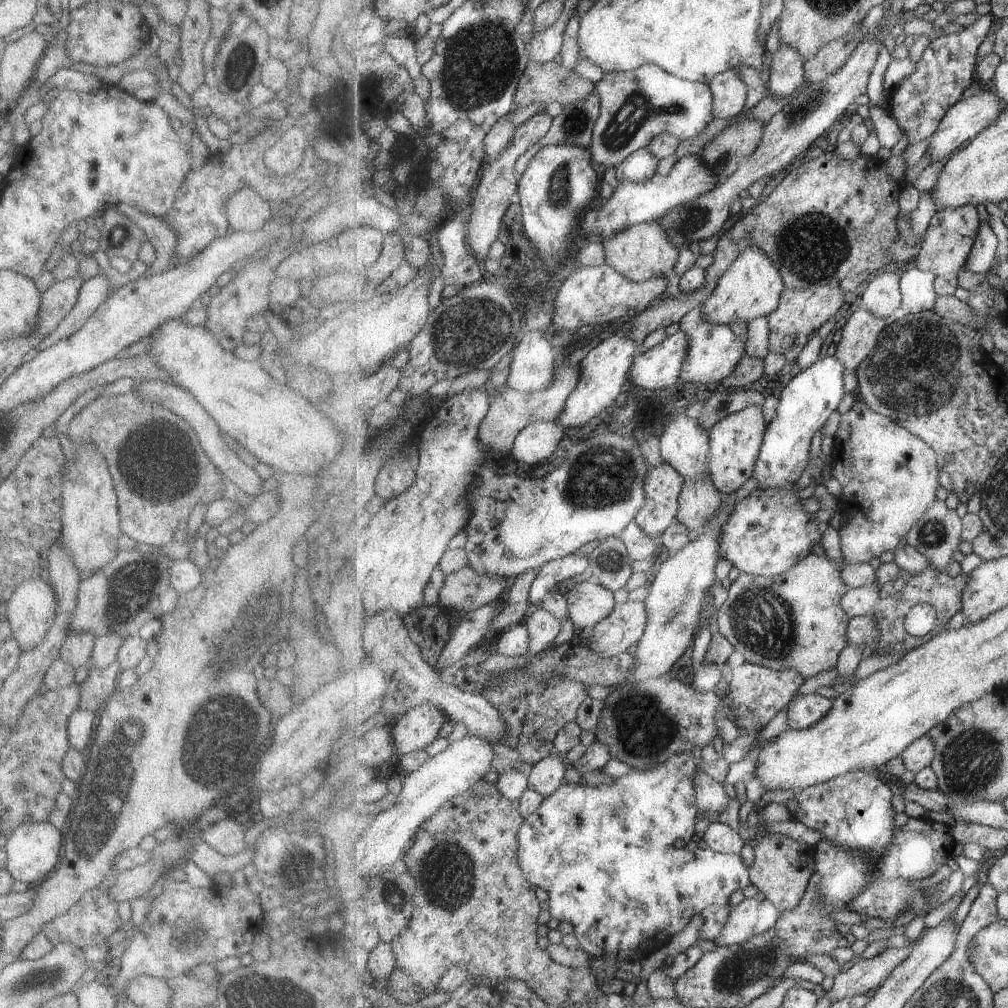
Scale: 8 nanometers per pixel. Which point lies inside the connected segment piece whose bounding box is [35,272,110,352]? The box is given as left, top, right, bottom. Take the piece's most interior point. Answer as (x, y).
(92, 292)

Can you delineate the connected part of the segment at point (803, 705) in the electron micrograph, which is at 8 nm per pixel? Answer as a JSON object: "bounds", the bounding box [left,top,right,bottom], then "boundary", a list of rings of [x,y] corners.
{"bounds":[788,693,833,729],"boundary":[[[817,693],[797,695],[788,707],[790,728],[806,729],[819,722],[833,708],[833,701]]]}

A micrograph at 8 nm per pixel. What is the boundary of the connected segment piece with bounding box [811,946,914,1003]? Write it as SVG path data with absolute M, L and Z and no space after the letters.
M913 946L893 947L872 959L859 958L850 969L835 977L830 991L822 990L820 984L811 985L811 990L817 998L829 997L833 1003L847 997L865 995L873 988L878 989L913 951Z

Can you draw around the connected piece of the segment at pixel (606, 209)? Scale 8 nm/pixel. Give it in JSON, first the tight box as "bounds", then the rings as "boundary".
{"bounds":[580,156,719,244],"boundary":[[[684,156],[673,165],[669,174],[655,173],[649,180],[640,183],[629,181],[620,183],[601,207],[585,211],[585,214],[580,218],[580,229],[586,237],[599,236],[601,242],[605,244],[608,238],[633,225],[657,221],[671,209],[686,205],[699,198],[702,194],[709,192],[717,181],[719,178],[704,162],[702,156]]]}

